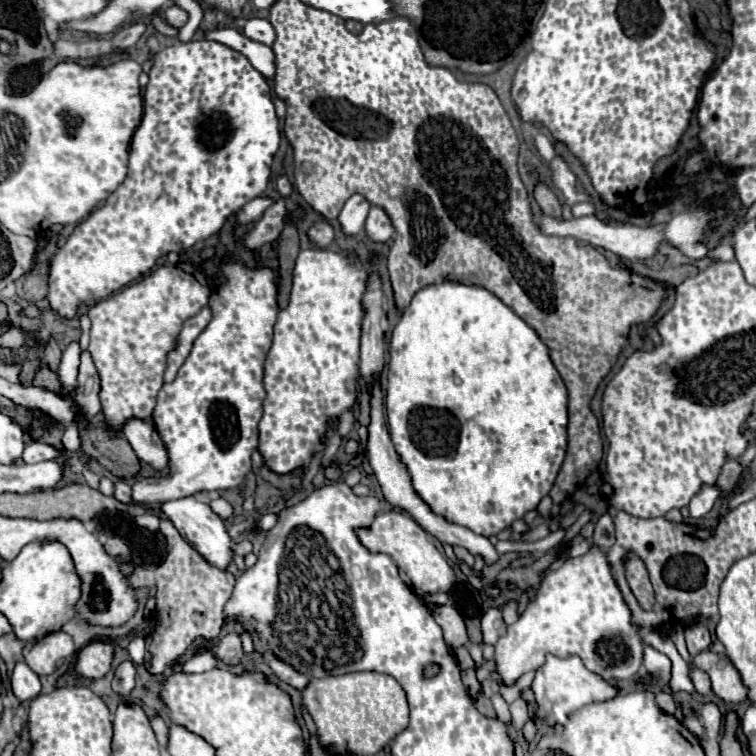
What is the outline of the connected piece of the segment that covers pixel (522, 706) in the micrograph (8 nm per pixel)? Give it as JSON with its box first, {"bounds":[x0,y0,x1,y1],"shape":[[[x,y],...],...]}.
{"bounds":[510,698,528,730],"shape":[[[516,698],[516,700],[510,704],[510,712],[512,712],[512,722],[514,722],[516,730],[522,730],[524,722],[528,720],[528,704],[526,704],[526,700]]]}

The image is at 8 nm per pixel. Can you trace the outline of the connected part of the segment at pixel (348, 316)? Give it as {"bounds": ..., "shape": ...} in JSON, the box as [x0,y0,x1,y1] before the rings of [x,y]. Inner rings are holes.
{"bounds":[258,250,366,474],"shape":[[[300,250],[298,258],[296,258],[296,266],[294,266],[294,280],[292,280],[292,292],[290,292],[290,304],[286,310],[280,310],[278,314],[278,322],[274,326],[274,342],[272,348],[266,356],[266,364],[264,364],[264,388],[266,388],[266,398],[264,398],[264,414],[260,420],[260,444],[258,450],[264,456],[266,466],[270,466],[272,470],[280,472],[280,474],[288,474],[294,472],[296,468],[300,468],[302,464],[308,466],[310,458],[324,450],[324,444],[320,442],[320,436],[326,432],[328,422],[338,418],[346,408],[350,408],[356,402],[356,378],[358,378],[358,352],[360,352],[360,326],[362,326],[362,294],[366,288],[366,270],[364,268],[356,268],[354,264],[354,256],[348,254],[344,256],[344,252],[332,252],[332,250]]]}

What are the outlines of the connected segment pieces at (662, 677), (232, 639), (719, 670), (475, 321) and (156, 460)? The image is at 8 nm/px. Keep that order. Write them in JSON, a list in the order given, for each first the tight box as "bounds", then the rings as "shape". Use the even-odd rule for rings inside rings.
[{"bounds":[644,646,670,684],"shape":[[[646,646],[644,648],[644,666],[654,678],[658,678],[658,682],[662,682],[662,684],[668,682],[668,678],[670,678],[670,662],[662,652],[658,652],[652,646]]]},{"bounds":[216,632,242,666],"shape":[[[236,632],[226,634],[226,636],[220,640],[218,648],[216,648],[216,656],[218,656],[224,664],[228,664],[228,666],[238,664],[240,658],[242,658],[242,640],[240,640],[240,636],[238,636]]]},{"bounds":[692,650,748,704],"shape":[[[704,650],[692,658],[692,662],[708,672],[712,680],[712,690],[728,704],[740,704],[748,700],[748,688],[744,688],[740,674],[736,672],[732,660],[726,654],[716,654],[712,650]]]},{"bounds":[386,280,568,536],"shape":[[[444,280],[440,284],[430,284],[422,288],[420,292],[416,292],[410,306],[402,312],[400,322],[392,332],[388,388],[386,388],[386,414],[388,414],[388,432],[392,444],[402,464],[408,468],[416,494],[432,508],[432,512],[444,516],[452,524],[470,528],[474,534],[496,536],[498,532],[508,528],[514,520],[520,520],[526,512],[534,510],[538,502],[550,492],[556,474],[562,466],[562,460],[566,456],[566,424],[568,424],[566,404],[568,404],[568,394],[564,382],[556,372],[556,366],[548,356],[548,348],[540,340],[538,332],[526,320],[516,316],[516,312],[508,308],[500,298],[496,298],[492,292],[488,292],[482,286],[472,286],[472,284],[468,286],[468,284]]]},{"bounds":[122,418,168,470],"shape":[[[128,418],[122,424],[122,434],[126,436],[126,440],[130,442],[130,446],[134,448],[134,452],[140,460],[148,462],[156,470],[162,470],[168,464],[168,454],[166,454],[164,442],[160,440],[154,424],[150,424],[148,420]]]}]

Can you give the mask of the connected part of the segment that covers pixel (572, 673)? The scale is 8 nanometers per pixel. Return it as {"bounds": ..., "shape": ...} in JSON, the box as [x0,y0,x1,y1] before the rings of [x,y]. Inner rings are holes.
{"bounds":[532,656,616,724],"shape":[[[576,656],[560,658],[558,662],[546,662],[536,670],[532,692],[536,696],[536,716],[544,718],[548,724],[564,724],[566,718],[590,702],[604,702],[616,696],[616,688],[602,680],[598,674],[584,668],[582,660]]]}

